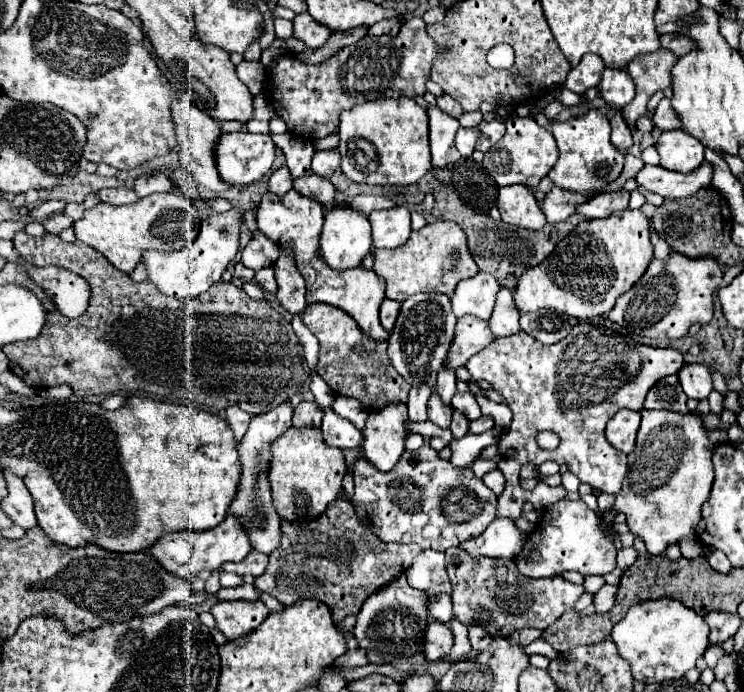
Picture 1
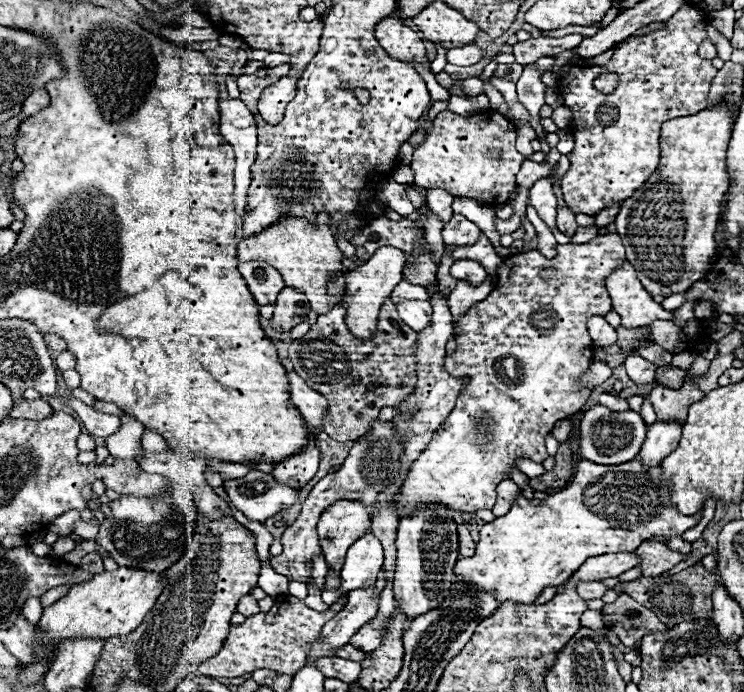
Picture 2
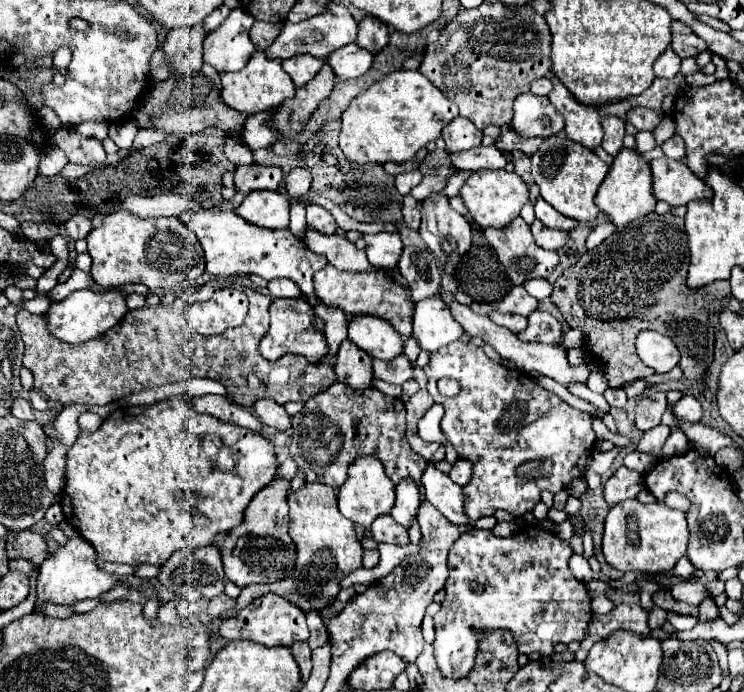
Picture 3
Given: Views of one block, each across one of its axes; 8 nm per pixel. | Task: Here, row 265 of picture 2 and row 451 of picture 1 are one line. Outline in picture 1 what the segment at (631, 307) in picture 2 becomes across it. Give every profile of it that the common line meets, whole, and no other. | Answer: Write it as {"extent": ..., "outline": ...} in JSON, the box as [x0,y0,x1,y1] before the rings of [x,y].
{"extent":[606,410,640,454],"outline":[[[634,410],[616,412],[616,416],[612,416],[610,424],[606,426],[606,438],[614,448],[622,450],[624,454],[630,454],[636,442],[638,426],[640,426],[640,412]]]}

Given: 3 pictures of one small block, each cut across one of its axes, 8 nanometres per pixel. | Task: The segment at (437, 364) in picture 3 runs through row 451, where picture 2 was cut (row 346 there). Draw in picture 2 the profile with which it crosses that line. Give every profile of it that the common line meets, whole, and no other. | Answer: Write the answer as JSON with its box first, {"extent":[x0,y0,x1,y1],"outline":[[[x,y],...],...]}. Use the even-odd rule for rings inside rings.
{"extent":[398,232,624,516],"outline":[[[608,232],[608,234],[598,234],[596,238],[592,238],[590,242],[586,244],[558,244],[556,246],[558,254],[554,256],[554,260],[546,260],[538,250],[532,250],[532,252],[520,252],[520,254],[514,254],[512,258],[506,258],[502,262],[502,266],[498,268],[498,282],[494,286],[494,290],[488,294],[488,298],[484,298],[482,302],[476,302],[468,308],[468,312],[464,312],[458,320],[456,320],[456,350],[454,354],[450,356],[444,356],[444,368],[446,372],[450,372],[452,376],[466,376],[470,378],[470,382],[466,384],[466,388],[462,388],[462,394],[458,396],[458,402],[456,402],[456,408],[450,412],[450,416],[446,418],[446,422],[442,424],[440,430],[436,430],[432,434],[432,440],[426,444],[426,450],[420,454],[420,458],[412,464],[410,472],[408,472],[408,478],[402,486],[402,492],[398,494],[398,510],[400,510],[400,516],[406,516],[406,512],[414,512],[414,508],[418,508],[418,504],[422,504],[422,500],[438,500],[438,504],[450,504],[450,508],[454,510],[460,510],[460,512],[476,512],[476,510],[492,510],[492,506],[496,504],[496,486],[498,482],[506,480],[508,474],[506,470],[508,468],[514,468],[514,460],[518,456],[524,456],[524,458],[530,458],[530,460],[536,460],[536,462],[542,462],[544,458],[548,458],[546,454],[546,448],[544,448],[544,438],[552,432],[552,426],[558,422],[558,420],[564,420],[572,414],[576,414],[578,410],[584,408],[588,396],[590,396],[590,390],[584,388],[580,384],[580,376],[584,372],[588,372],[590,364],[592,364],[592,338],[588,336],[588,328],[586,328],[586,322],[592,318],[592,316],[606,316],[608,312],[612,312],[612,300],[606,292],[606,276],[618,266],[622,264],[624,260],[624,244],[622,244],[622,238],[616,234],[616,232]],[[546,266],[554,266],[558,270],[558,276],[554,280],[542,280],[538,276],[538,272]]]}

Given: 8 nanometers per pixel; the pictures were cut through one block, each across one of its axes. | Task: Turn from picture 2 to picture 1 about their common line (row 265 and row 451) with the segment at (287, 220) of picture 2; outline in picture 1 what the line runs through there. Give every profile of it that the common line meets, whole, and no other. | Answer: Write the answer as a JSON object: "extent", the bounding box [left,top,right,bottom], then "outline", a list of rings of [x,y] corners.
{"extent":[270,428,346,520],"outline":[[[288,428],[280,440],[270,444],[272,460],[270,460],[270,492],[274,492],[274,508],[278,508],[280,518],[286,520],[308,520],[326,510],[340,488],[342,476],[346,472],[344,454],[340,448],[330,448],[322,440],[320,428],[304,428],[298,432],[296,428]]]}

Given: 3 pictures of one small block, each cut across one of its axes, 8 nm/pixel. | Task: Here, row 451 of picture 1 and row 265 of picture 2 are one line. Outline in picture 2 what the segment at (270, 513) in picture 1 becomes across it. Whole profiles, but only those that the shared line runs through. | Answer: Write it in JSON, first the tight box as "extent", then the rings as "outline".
{"extent":[238,262,286,306],"outline":[[[244,262],[238,266],[242,278],[246,280],[250,292],[252,292],[252,298],[264,306],[264,304],[272,304],[276,302],[276,296],[278,292],[286,286],[282,276],[278,274],[276,268],[272,268],[270,264],[266,262]]]}

